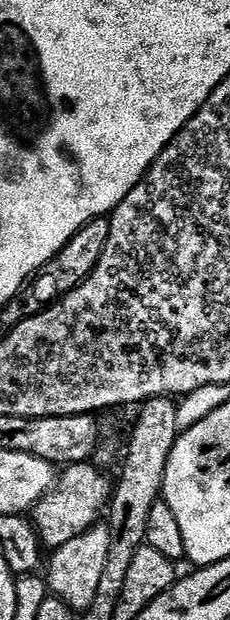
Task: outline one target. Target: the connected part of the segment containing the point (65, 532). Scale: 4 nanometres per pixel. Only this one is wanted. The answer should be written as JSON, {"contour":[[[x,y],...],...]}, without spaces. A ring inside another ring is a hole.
{"contour":[[[92,461],[68,463],[62,469],[65,471],[56,475],[53,487],[33,506],[31,521],[46,551],[63,548],[63,544],[75,540],[75,536],[83,536],[83,532],[98,525],[100,518],[97,517],[106,513],[115,482],[93,465]]]}

